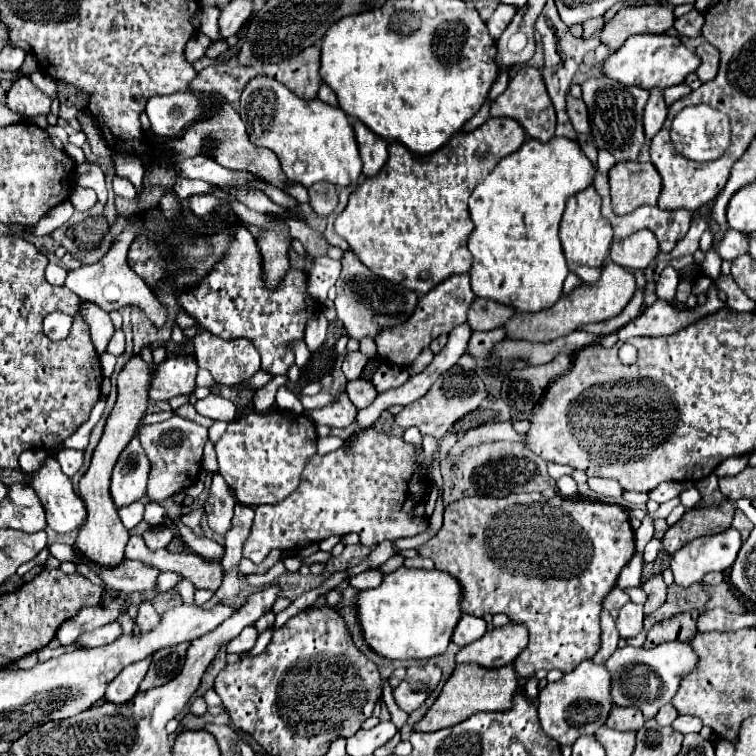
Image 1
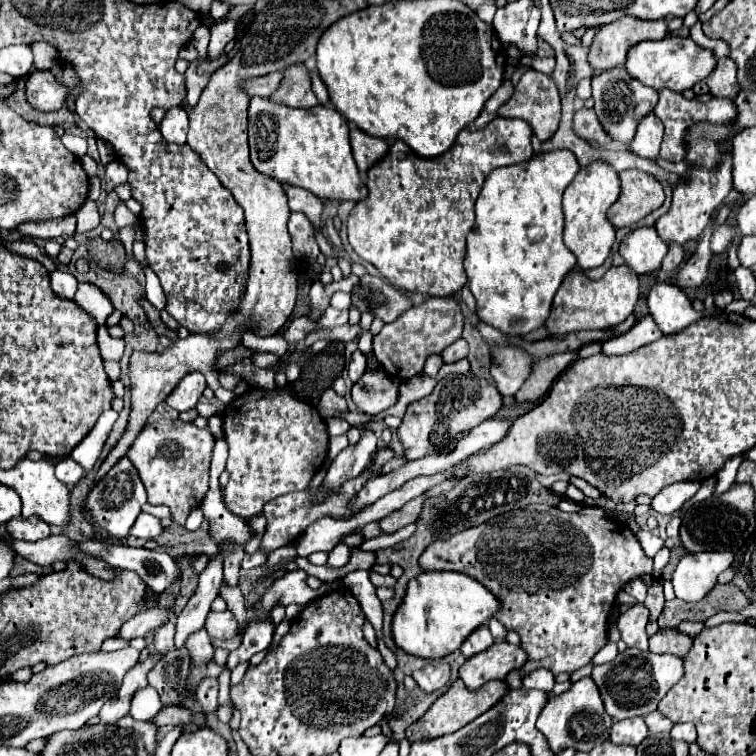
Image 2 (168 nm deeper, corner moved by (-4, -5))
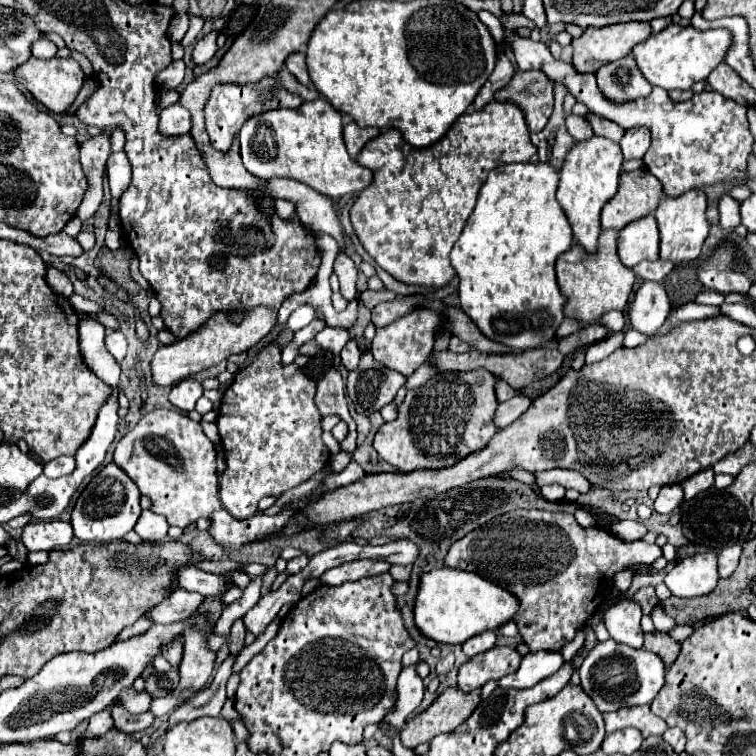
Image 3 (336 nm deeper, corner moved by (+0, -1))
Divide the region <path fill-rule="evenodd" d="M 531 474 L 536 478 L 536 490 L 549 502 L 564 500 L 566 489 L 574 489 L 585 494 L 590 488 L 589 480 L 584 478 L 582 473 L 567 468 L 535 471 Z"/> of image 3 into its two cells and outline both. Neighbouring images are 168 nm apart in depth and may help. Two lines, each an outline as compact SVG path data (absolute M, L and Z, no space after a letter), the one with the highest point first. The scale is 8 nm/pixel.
M554 468L553 470L542 470L531 472L536 478L536 490L542 489L546 485L558 484L564 489L574 489L578 493L585 494L589 491L589 480L574 470L567 468Z
M550 484L539 489L539 494L541 494L545 500L549 502L560 502L565 499L566 489L558 484Z

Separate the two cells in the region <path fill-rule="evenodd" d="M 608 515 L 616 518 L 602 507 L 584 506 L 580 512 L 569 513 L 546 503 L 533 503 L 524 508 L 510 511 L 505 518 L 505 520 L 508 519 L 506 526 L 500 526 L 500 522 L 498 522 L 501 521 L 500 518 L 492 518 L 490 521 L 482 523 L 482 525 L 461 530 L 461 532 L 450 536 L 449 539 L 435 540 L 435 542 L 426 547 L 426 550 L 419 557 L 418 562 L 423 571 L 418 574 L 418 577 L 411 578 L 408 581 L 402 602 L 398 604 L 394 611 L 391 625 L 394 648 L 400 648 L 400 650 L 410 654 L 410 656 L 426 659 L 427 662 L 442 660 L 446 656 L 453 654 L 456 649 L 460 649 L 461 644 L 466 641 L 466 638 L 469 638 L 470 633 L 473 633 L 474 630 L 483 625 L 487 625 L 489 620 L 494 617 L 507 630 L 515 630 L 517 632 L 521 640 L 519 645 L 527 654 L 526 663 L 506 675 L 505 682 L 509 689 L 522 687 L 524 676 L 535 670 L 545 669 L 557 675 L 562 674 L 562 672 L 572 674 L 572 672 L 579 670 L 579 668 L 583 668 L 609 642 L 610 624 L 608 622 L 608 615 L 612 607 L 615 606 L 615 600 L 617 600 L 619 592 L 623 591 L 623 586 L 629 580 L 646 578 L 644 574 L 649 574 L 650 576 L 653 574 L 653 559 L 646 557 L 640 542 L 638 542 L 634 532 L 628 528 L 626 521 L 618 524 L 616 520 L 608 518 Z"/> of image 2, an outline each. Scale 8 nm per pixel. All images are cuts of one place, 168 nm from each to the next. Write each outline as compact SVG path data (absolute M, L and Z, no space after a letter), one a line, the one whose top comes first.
M533 503L524 508L510 511L505 518L505 520L508 519L506 526L500 526L500 522L498 522L501 521L500 518L492 518L490 521L482 523L482 525L461 530L461 532L457 532L457 534L450 536L449 539L435 540L435 542L432 542L432 544L426 547L426 550L424 550L421 557L419 557L418 562L423 571L453 571L466 574L466 576L470 576L470 578L474 578L474 580L480 582L482 587L490 590L490 593L492 593L498 602L500 602L500 608L498 612L494 614L494 618L502 623L507 630L515 630L517 632L521 640L519 645L527 654L526 663L522 667L510 671L506 675L505 682L509 689L518 689L522 687L524 676L527 676L530 672L535 670L545 669L554 673L554 675L562 674L562 672L572 674L572 672L575 672L576 670L579 670L579 668L583 668L583 666L590 663L596 653L609 642L610 624L608 622L608 615L610 614L612 607L615 606L615 600L617 600L619 592L623 591L623 586L626 582L629 582L629 580L646 578L644 574L652 576L653 559L646 557L634 532L628 528L626 521L622 521L622 524L618 524L616 520L608 518L608 515L616 518L612 516L608 510L605 510L602 507L584 506L580 512L569 513L563 512L562 510L559 510L558 507L546 503Z
M422 571L408 581L402 602L392 617L392 644L427 662L442 660L460 649L474 630L487 625L500 602L480 582L453 571Z

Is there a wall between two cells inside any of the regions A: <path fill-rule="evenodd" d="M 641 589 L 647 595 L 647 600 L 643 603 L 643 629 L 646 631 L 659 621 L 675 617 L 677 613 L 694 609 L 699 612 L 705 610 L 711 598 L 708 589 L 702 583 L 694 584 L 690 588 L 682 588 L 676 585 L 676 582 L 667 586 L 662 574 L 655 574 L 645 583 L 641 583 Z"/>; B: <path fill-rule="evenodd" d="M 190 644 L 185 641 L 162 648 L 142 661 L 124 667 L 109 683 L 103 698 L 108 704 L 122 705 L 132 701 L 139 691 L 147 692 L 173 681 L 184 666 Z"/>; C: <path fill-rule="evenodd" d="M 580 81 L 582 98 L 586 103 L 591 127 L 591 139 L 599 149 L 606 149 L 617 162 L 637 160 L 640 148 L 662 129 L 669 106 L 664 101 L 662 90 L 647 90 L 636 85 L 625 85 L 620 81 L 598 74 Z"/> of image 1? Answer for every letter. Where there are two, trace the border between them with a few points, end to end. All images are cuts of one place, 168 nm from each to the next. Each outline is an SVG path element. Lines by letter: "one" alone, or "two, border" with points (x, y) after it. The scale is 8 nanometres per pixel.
A: two, border (668, 586), (664, 602), (645, 615)
B: two, border (153, 654), (149, 666), (138, 685), (139, 690)
C: two, border (650, 90), (641, 118), (645, 141)

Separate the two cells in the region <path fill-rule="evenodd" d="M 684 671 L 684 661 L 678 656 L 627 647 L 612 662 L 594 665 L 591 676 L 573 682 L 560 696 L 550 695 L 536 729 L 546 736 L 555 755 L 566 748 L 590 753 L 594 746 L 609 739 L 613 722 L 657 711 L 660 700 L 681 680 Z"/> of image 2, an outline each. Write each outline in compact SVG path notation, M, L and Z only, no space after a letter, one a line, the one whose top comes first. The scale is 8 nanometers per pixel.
M627 647L612 662L594 665L591 678L598 686L606 713L616 722L625 718L646 717L657 711L660 700L681 680L684 671L684 661L678 656Z
M591 676L573 682L569 690L558 695L550 695L535 724L536 729L546 736L548 745L555 755L566 748L589 752L594 746L609 739L613 720L603 706L602 697Z

